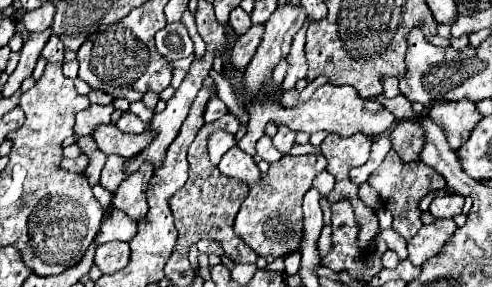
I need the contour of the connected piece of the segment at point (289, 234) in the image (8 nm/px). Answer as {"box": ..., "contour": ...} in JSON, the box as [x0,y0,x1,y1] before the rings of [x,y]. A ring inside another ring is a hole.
{"box":[235,154,325,258],"contour":[[[305,154],[305,156],[283,156],[279,162],[273,162],[265,174],[261,174],[261,182],[249,186],[249,196],[245,198],[237,218],[235,232],[259,252],[259,256],[285,258],[291,252],[301,252],[303,242],[303,210],[301,200],[311,188],[313,178],[325,170],[325,158],[321,154]]]}

